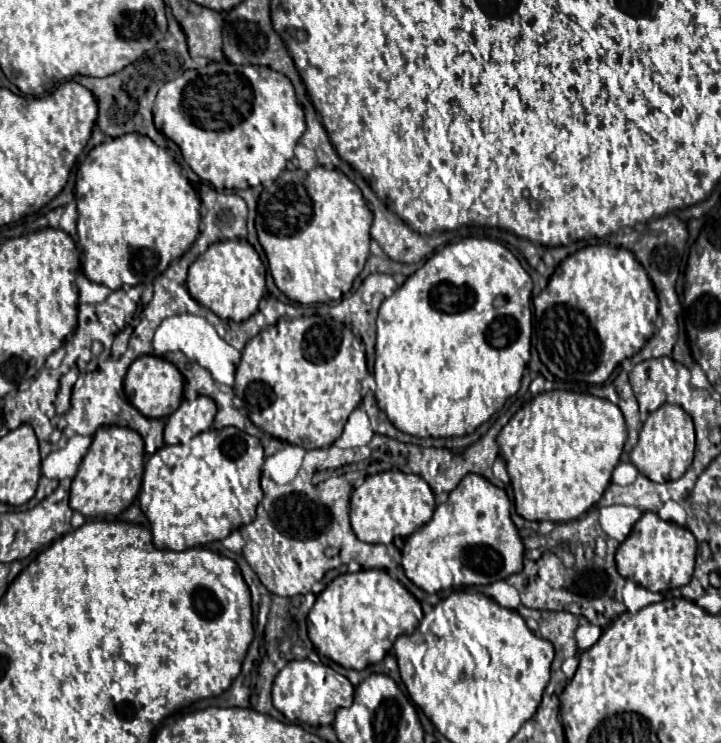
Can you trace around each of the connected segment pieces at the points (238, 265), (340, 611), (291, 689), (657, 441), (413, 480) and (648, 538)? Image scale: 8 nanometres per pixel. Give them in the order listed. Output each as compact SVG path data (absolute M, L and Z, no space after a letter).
M222 240L212 244L188 270L188 292L190 296L210 308L216 316L232 322L248 320L256 310L264 296L264 264L258 252L246 240Z
M360 570L356 574L340 574L334 578L318 596L316 604L312 606L308 614L308 636L316 648L318 654L326 656L328 660L340 664L342 668L352 670L364 670L370 664L382 662L388 650L392 648L394 640L400 634L412 634L416 626L422 620L422 610L418 606L418 600L394 578L388 576L386 570Z
M292 660L288 662L274 678L272 684L272 704L280 710L286 720L302 722L308 726L326 726L334 722L338 708L352 706L354 686L350 680L326 664L314 664L310 660Z
M662 404L654 410L640 430L638 444L630 452L632 464L654 482L668 482L682 477L692 464L696 446L692 418L676 404Z
M388 470L372 474L352 492L350 520L352 530L362 542L390 544L396 536L406 538L424 526L434 514L436 502L430 486L416 474L404 474L400 470Z
M644 512L642 518L634 524L628 538L620 544L616 552L616 568L624 578L634 580L636 584L652 592L666 592L690 582L694 572L696 548L696 538L688 528L666 522L654 512Z

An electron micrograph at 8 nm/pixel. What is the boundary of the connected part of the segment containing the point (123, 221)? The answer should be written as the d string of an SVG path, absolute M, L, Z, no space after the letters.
M142 134L110 138L88 152L76 172L76 204L78 242L84 250L84 274L110 290L156 280L172 260L180 258L194 244L200 230L200 198L196 190L184 178L180 166Z

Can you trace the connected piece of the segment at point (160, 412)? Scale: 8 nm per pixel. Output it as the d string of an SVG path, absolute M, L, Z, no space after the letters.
M140 356L136 358L128 374L124 378L124 394L130 400L130 404L146 418L168 418L172 412L176 412L176 406L182 402L182 392L184 392L184 378L178 372L178 368L164 360L162 356Z

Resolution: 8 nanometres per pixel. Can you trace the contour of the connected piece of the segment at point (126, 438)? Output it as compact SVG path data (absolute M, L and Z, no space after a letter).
M104 426L96 430L92 446L78 468L76 478L72 480L70 508L86 518L108 514L116 516L138 496L142 472L144 472L144 440L140 438L140 434L130 428Z

